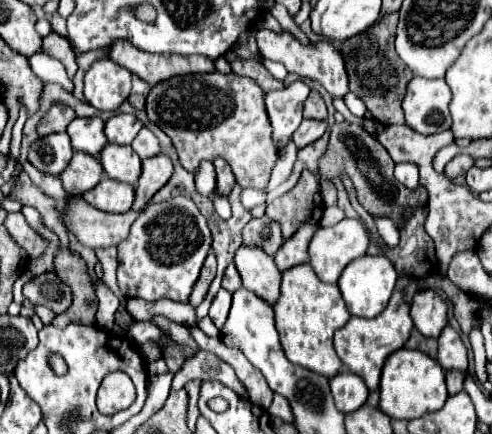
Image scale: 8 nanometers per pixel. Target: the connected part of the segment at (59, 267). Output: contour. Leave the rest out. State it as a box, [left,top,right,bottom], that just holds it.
[53,248,97,328]

